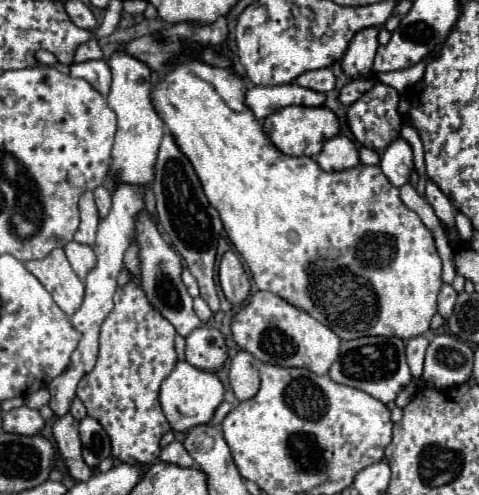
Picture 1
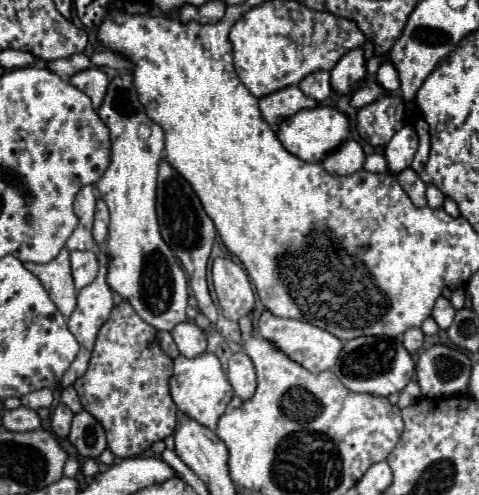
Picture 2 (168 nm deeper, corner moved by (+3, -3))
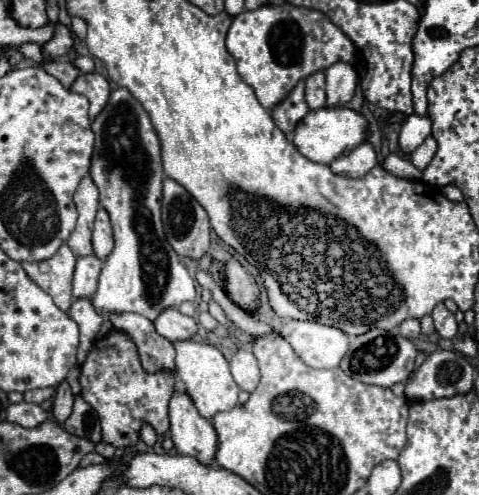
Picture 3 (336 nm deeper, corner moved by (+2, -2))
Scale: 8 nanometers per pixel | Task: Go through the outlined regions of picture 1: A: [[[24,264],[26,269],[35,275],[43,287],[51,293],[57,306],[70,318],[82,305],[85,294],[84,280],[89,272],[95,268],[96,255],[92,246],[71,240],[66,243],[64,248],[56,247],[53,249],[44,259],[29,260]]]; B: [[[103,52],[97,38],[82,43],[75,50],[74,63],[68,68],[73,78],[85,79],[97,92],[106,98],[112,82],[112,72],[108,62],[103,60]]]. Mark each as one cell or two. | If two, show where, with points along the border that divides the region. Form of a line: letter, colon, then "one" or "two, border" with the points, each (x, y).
A: two, border (64, 248), (68, 263), (83, 280)
B: two, border (101, 58), (87, 60), (74, 63)

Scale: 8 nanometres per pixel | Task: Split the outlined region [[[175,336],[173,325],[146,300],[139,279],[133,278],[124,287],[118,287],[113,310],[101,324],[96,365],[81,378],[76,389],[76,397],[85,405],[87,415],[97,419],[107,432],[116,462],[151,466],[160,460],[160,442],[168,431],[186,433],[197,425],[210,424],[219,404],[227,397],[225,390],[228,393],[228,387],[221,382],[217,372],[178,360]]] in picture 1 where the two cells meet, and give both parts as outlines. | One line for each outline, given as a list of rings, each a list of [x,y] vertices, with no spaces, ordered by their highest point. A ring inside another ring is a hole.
[[[133,278],[124,287],[118,287],[114,294],[113,310],[101,324],[96,365],[81,378],[76,389],[76,397],[85,405],[87,415],[97,419],[107,432],[116,462],[151,466],[160,460],[161,439],[172,428],[161,408],[159,393],[163,381],[169,377],[178,362],[175,336],[173,325],[146,300],[139,279]]]
[[[178,360],[175,369],[163,381],[159,393],[161,408],[171,425],[172,432],[186,433],[197,425],[210,424],[219,404],[227,397],[225,390],[228,393],[227,385],[221,382],[217,372],[199,369],[187,360]]]

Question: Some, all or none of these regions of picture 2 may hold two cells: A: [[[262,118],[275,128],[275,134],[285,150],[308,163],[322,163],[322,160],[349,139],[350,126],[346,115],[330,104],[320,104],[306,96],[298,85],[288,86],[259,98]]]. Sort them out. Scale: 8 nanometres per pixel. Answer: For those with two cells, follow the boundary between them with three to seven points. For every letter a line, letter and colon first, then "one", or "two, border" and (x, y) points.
A: two, border (319, 104), (296, 111), (284, 118), (275, 128)

